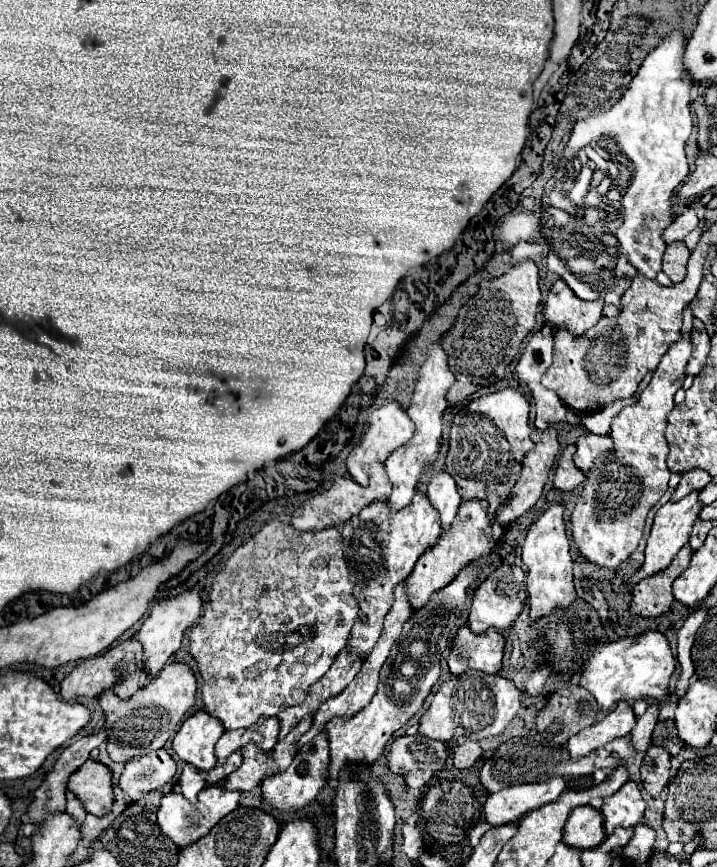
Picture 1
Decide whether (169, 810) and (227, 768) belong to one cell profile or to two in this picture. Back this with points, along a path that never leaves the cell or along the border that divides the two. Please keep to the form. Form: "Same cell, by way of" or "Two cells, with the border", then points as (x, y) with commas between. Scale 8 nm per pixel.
Two cells, with the border (176, 790), (190, 803), (197, 803), (198, 795), (204, 789), (207, 789), (209, 786), (222, 784)

